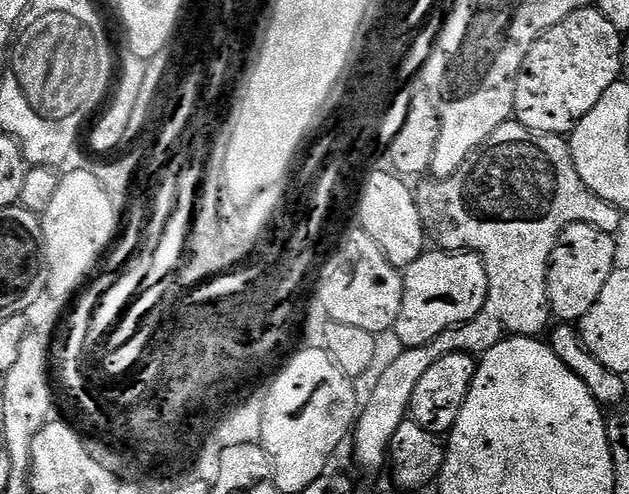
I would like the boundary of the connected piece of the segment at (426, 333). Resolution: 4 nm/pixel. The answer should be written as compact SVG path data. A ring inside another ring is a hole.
M425 250L409 267L403 268L402 309L394 336L401 348L421 347L446 329L470 321L480 312L488 296L488 278L480 256L466 251Z

